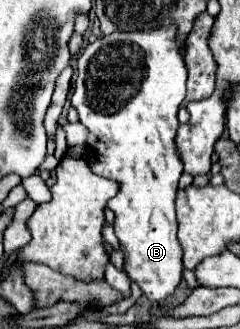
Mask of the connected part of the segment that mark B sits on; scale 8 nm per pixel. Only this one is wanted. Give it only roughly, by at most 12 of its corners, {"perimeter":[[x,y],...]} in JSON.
{"perimeter":[[177,24],[79,52],[89,132],[123,270],[151,302],[183,278],[173,138]]}

